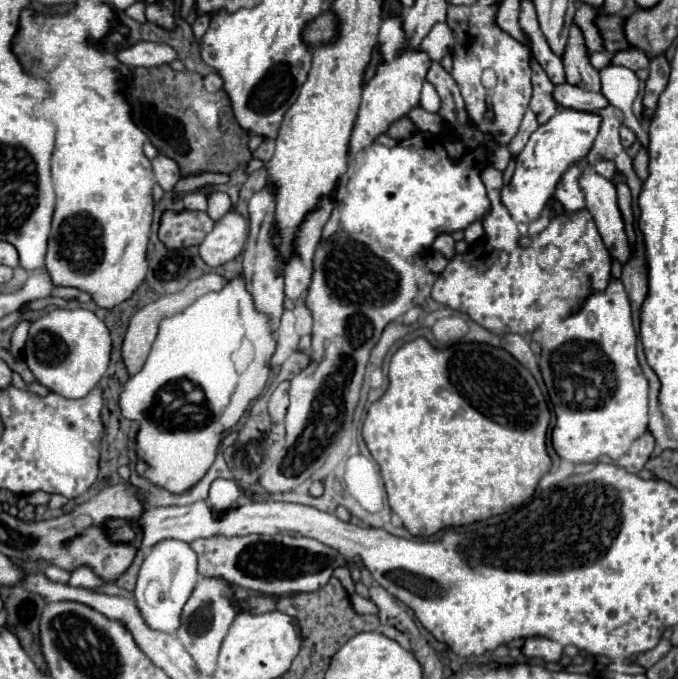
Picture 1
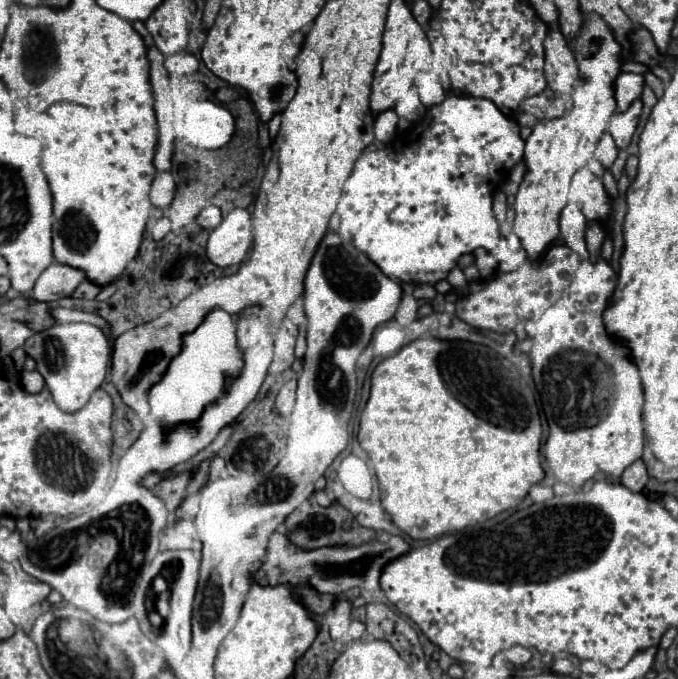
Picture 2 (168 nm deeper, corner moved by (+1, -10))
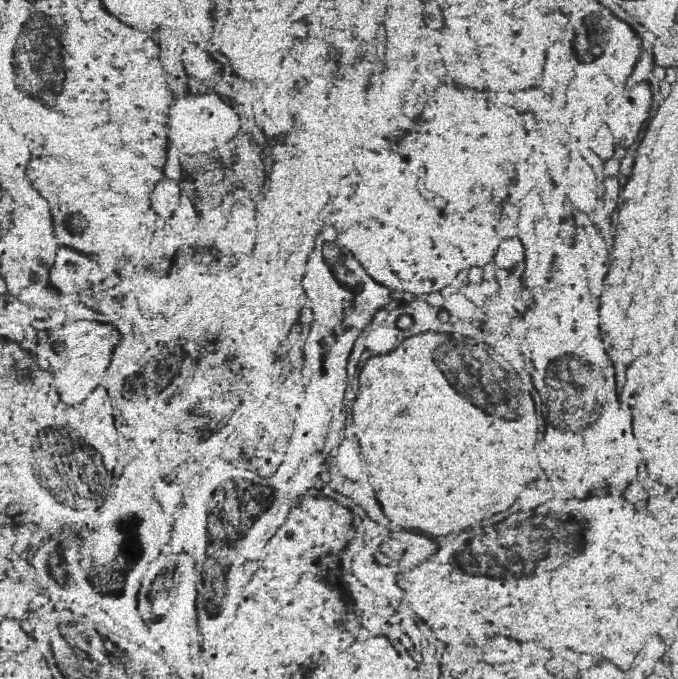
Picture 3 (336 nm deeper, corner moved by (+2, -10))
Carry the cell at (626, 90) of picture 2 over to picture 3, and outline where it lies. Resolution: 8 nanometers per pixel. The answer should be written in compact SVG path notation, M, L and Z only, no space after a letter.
M642 56L638 60L638 64L636 64L630 80L628 80L628 86L634 86L638 82L644 82L650 76L650 72L652 72L652 60L650 60L650 56Z

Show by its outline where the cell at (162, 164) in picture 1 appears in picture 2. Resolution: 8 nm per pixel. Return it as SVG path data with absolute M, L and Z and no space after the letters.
M157 172L153 186L151 186L151 204L165 210L171 206L175 194L175 182L169 172Z

